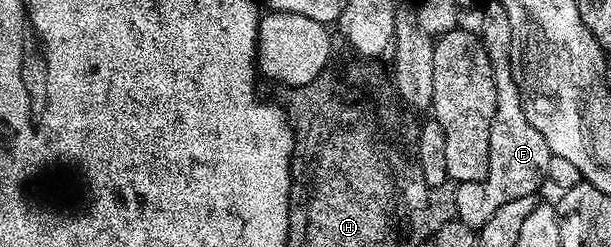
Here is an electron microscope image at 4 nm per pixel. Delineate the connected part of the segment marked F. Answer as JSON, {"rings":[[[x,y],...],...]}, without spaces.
{"rings":[[[503,19],[497,21],[484,21],[478,28],[478,36],[483,41],[490,67],[494,71],[494,91],[496,92],[496,110],[494,111],[494,123],[490,123],[490,155],[488,156],[488,174],[481,181],[459,183],[456,189],[456,213],[455,216],[462,223],[479,227],[503,207],[514,199],[522,199],[522,195],[539,194],[540,184],[548,177],[548,168],[554,164],[554,158],[550,147],[546,147],[546,139],[542,139],[540,132],[533,127],[530,119],[526,119],[526,111],[522,111],[522,99],[518,87],[514,83],[514,75],[510,71],[510,27]]]}

